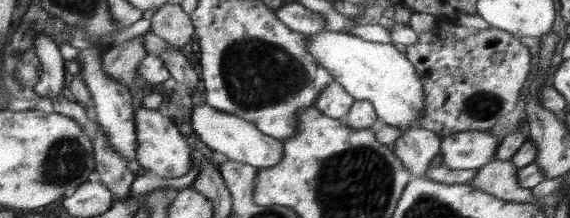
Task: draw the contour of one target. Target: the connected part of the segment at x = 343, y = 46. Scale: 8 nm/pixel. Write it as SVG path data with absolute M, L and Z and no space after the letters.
M327 30L309 34L307 39L309 53L319 61L319 65L331 71L334 82L338 82L355 100L373 103L378 124L389 124L398 129L419 126L425 112L423 83L411 61L394 44L369 42L351 33Z

